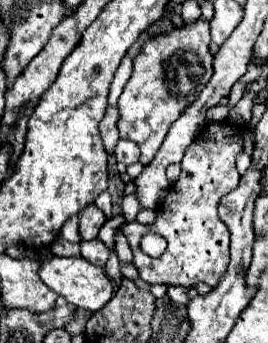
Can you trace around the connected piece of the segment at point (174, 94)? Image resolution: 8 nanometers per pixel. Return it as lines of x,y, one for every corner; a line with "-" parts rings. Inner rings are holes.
199,18
195,22
183,22
181,28
157,34
151,42
145,42
143,50
139,50
135,56
133,74
119,96
121,118
117,126
121,138
129,138
141,148
139,162
143,166
147,166
147,162
151,162
151,158
157,154
169,126
209,82
213,74
213,56
209,52
209,44
209,22

